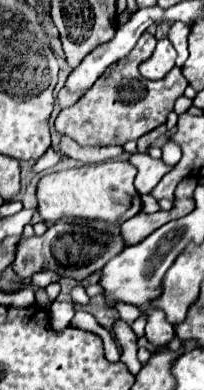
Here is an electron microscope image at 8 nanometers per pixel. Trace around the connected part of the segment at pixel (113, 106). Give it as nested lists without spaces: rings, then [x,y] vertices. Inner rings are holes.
[[[144,32],[138,44],[132,48],[132,52],[124,60],[108,68],[108,72],[100,76],[100,80],[96,80],[96,84],[88,90],[88,94],[84,94],[74,106],[70,106],[68,110],[62,110],[56,116],[56,122],[54,122],[56,130],[60,134],[70,136],[80,146],[122,146],[124,142],[138,140],[146,132],[162,126],[168,114],[174,110],[176,98],[184,94],[188,82],[184,80],[180,68],[174,68],[162,80],[140,80],[140,90],[136,90],[138,66],[152,56],[154,48],[156,48],[156,38]],[[114,74],[120,74],[122,78],[120,86],[114,80]]]

